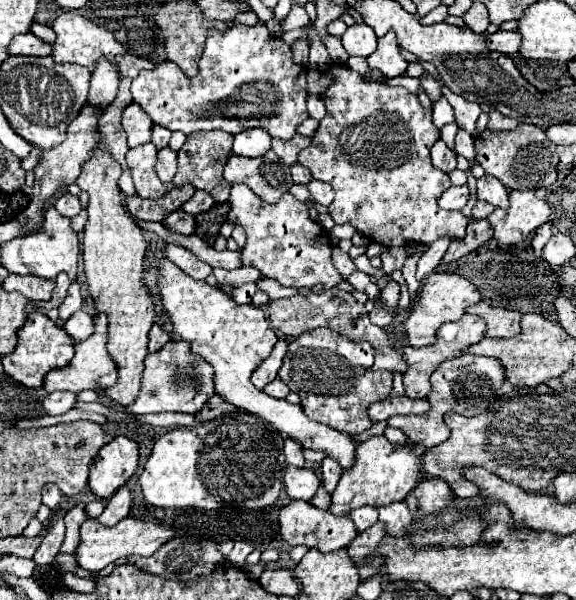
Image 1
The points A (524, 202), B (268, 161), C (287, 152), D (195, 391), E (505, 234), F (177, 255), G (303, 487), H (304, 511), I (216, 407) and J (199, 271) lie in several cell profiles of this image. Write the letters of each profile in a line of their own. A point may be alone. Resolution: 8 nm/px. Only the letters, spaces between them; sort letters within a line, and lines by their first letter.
A E
B
C
D
F J
G
H
I

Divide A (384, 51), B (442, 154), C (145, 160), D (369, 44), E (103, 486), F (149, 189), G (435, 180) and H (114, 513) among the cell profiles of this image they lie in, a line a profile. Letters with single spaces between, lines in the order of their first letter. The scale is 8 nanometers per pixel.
A
B
C F
D
E
G
H

